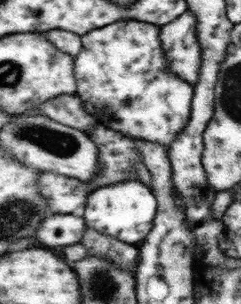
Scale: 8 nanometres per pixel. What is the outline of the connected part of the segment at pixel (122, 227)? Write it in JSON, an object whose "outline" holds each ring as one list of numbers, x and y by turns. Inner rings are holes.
{"outline":[[126,180,90,191,84,206,84,219,88,227,94,227,107,236,112,235,124,243,135,244,143,241,151,230,157,212,157,199,151,188,140,180]]}

